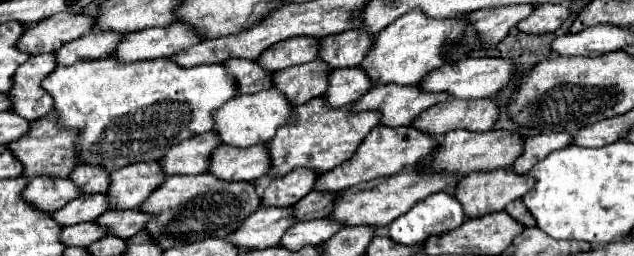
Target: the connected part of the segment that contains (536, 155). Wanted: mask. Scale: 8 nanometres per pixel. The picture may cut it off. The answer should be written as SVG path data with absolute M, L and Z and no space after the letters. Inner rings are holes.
M560 132L560 134L538 134L532 138L524 140L524 150L520 154L520 160L516 160L512 164L512 172L520 172L526 174L536 162L544 160L544 156L548 156L554 150L566 148L570 140L568 132Z

